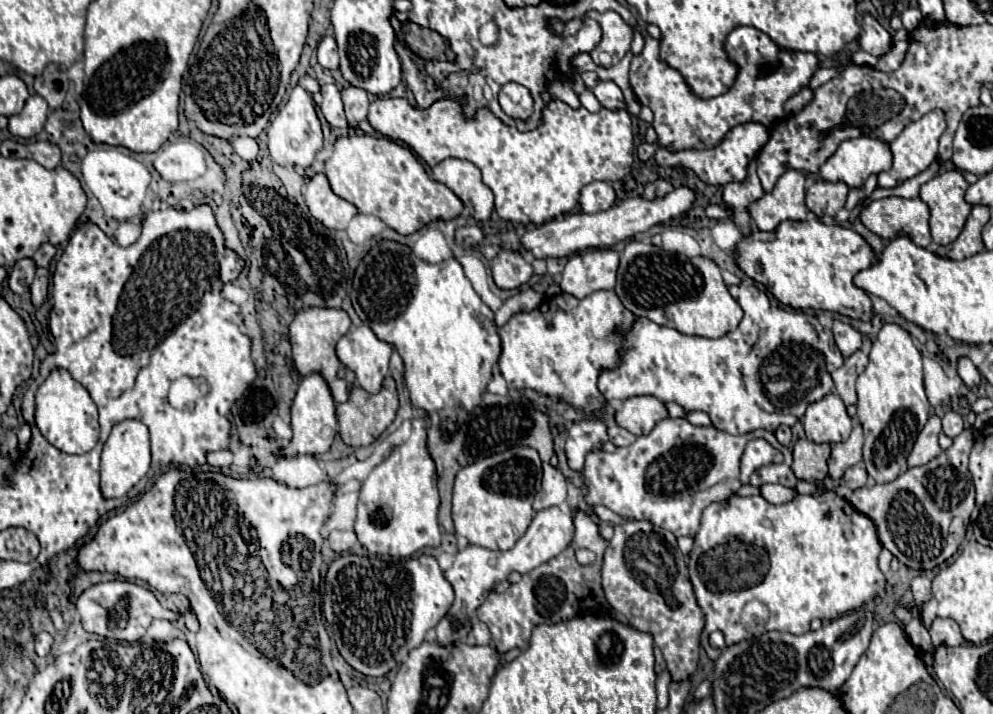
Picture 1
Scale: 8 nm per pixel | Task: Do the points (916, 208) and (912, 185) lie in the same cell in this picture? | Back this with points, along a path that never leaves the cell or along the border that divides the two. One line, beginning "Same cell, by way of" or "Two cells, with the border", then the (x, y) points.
Two cells, with the border (864, 207), (867, 207), (869, 204), (871, 204), (871, 202), (874, 202), (875, 200), (891, 196), (898, 196), (901, 198), (908, 199), (919, 197)

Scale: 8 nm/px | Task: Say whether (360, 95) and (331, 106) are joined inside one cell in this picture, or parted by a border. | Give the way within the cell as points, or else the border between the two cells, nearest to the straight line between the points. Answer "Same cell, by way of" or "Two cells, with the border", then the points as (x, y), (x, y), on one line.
Two cells, with the border (340, 90), (342, 94), (342, 101), (344, 104), (345, 116), (347, 117), (351, 129)

